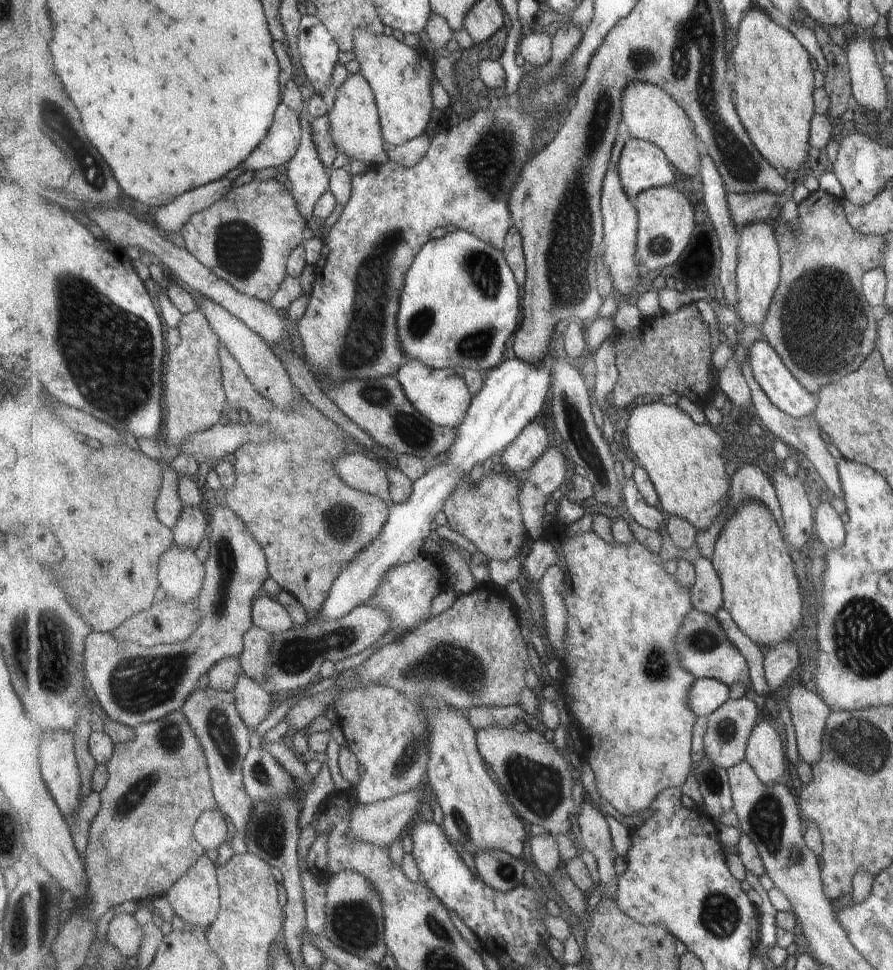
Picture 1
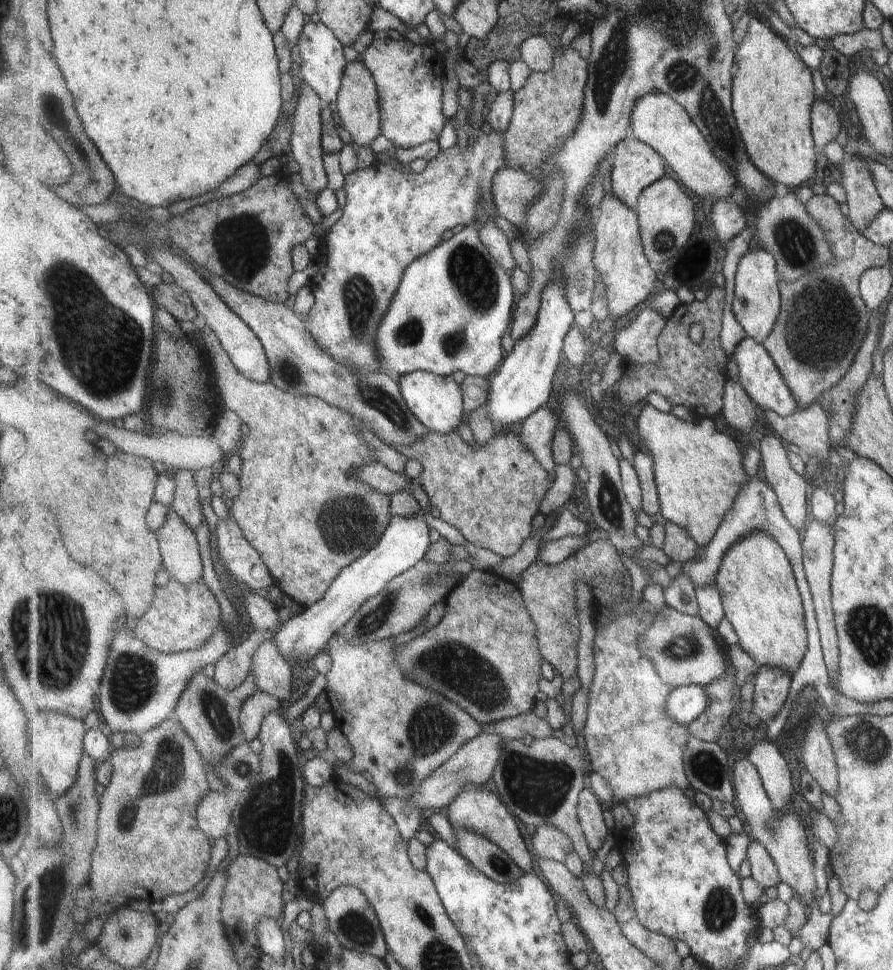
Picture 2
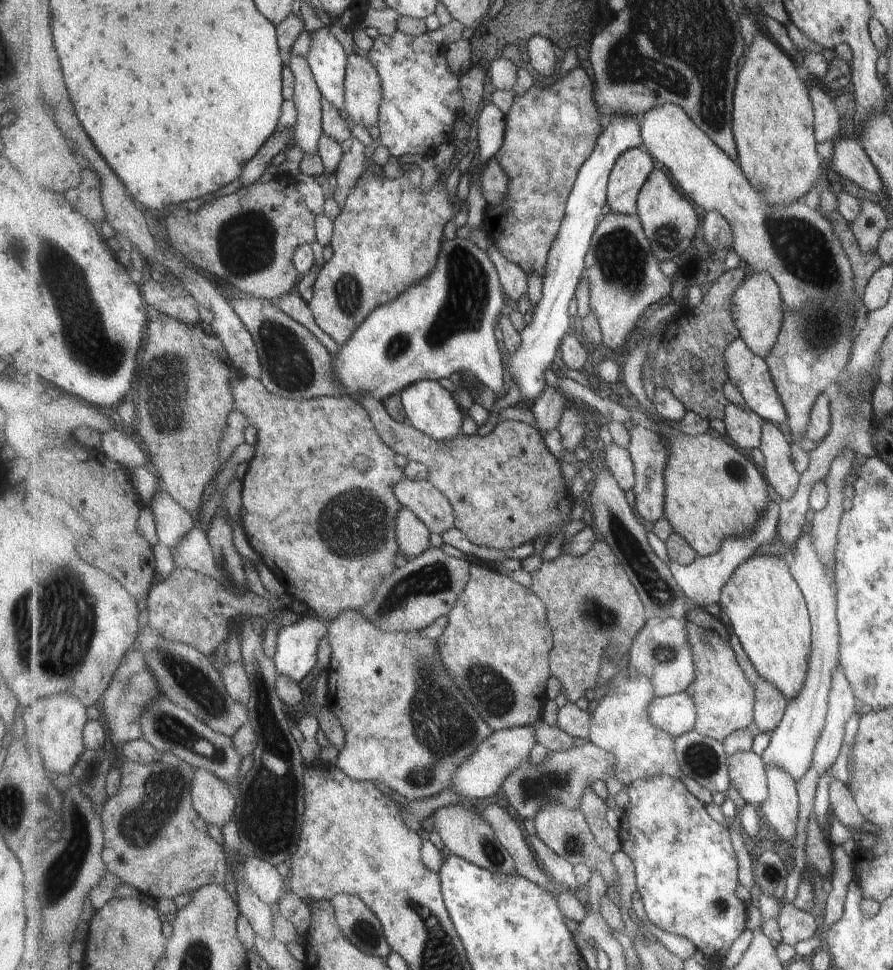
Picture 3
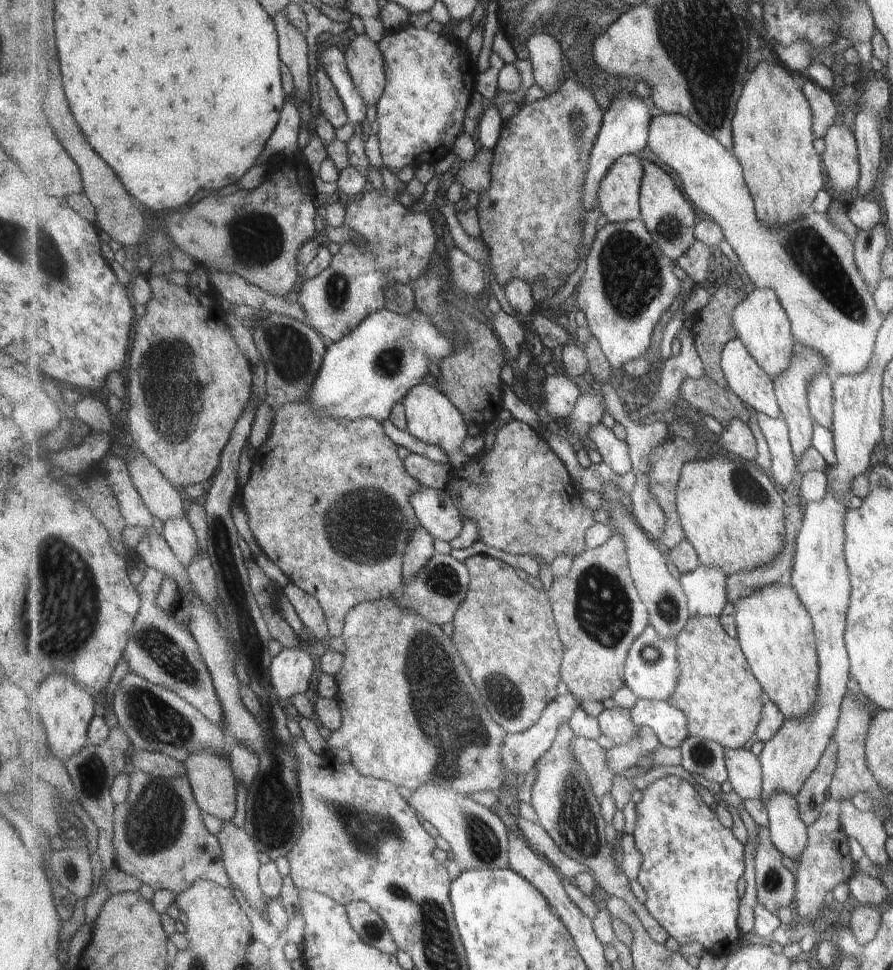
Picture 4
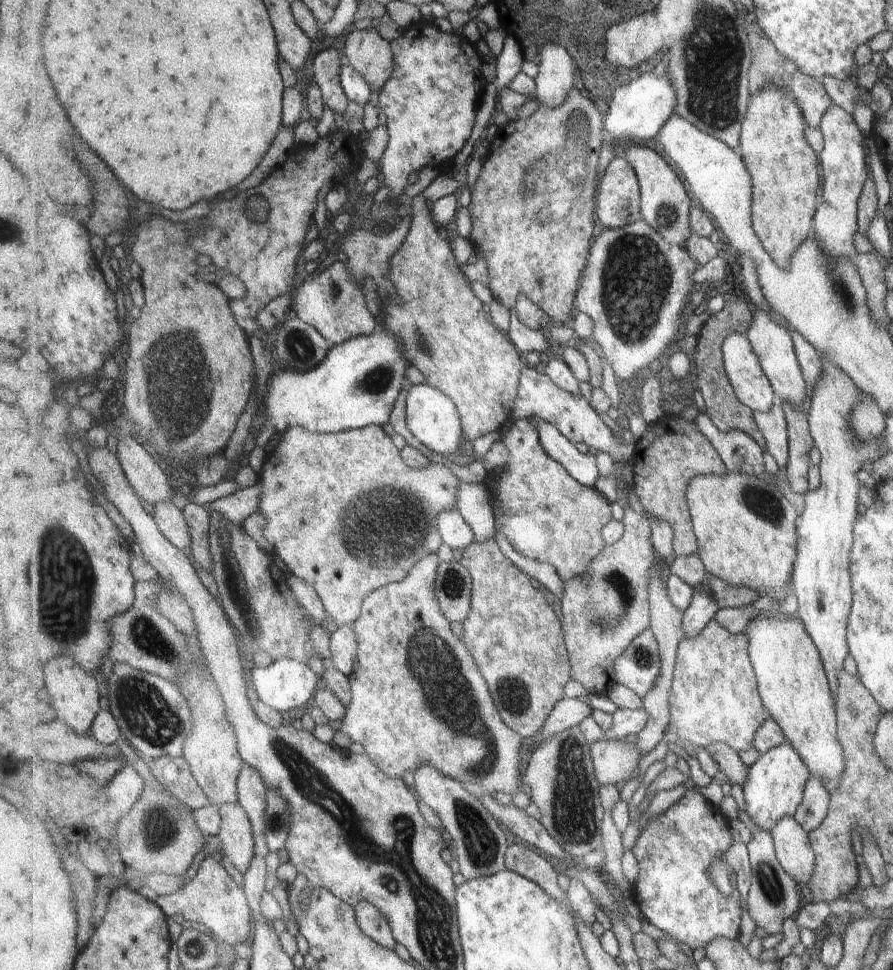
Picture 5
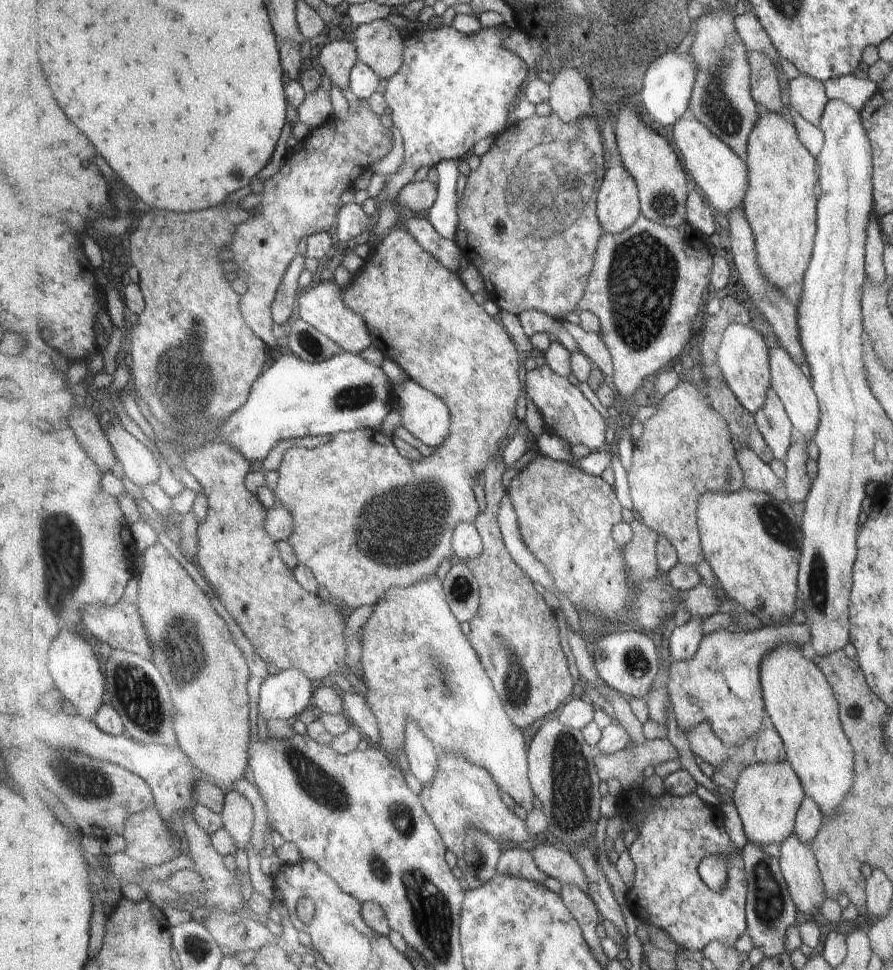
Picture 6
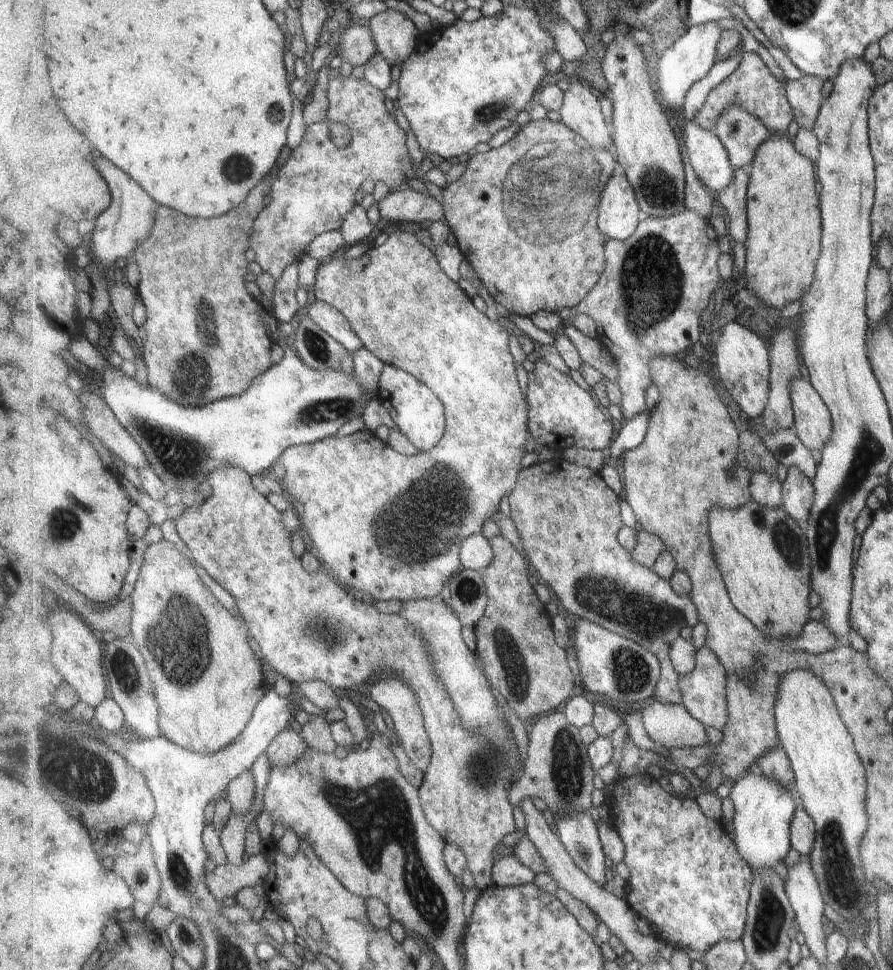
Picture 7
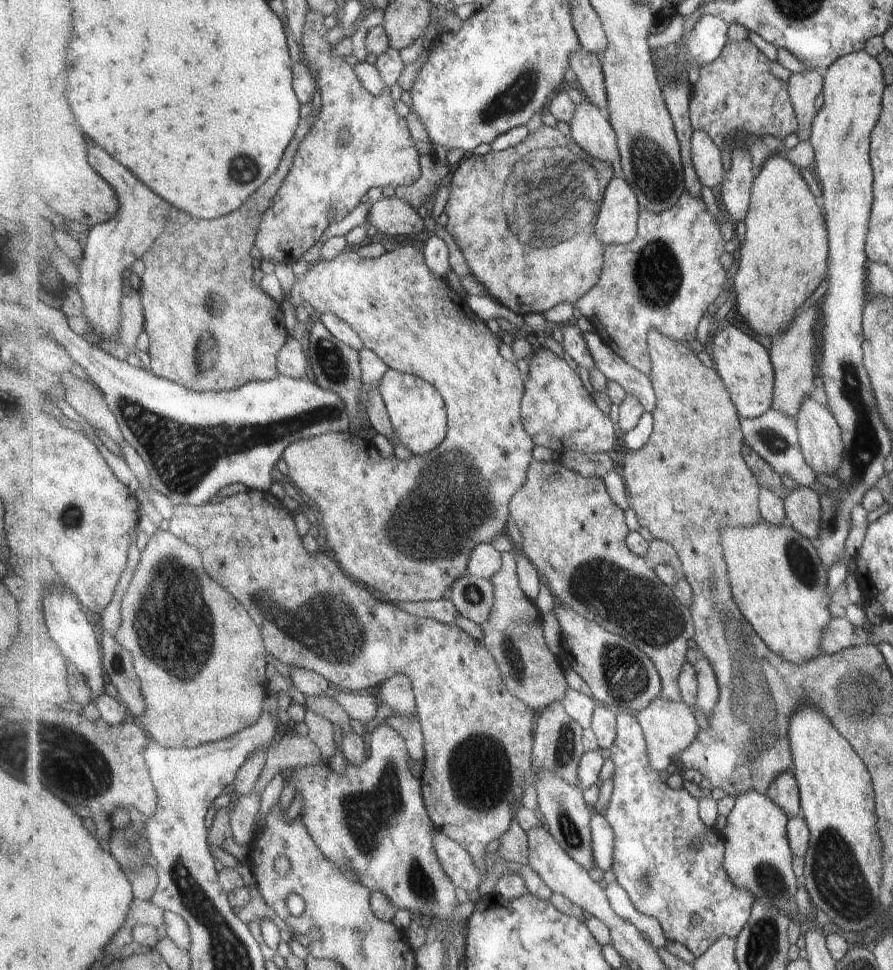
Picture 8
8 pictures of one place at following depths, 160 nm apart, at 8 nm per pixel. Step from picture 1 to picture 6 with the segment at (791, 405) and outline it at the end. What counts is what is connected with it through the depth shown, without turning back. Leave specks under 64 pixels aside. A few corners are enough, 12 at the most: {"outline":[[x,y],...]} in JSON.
{"outline":[[742,322],[718,350],[726,389],[751,414],[772,386],[770,350]]}

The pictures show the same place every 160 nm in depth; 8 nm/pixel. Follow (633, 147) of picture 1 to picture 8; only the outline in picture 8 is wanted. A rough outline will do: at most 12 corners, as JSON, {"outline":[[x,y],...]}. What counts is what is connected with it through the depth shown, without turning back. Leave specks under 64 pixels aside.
{"outline":[[613,178],[598,217],[605,246],[638,238],[638,195]]}

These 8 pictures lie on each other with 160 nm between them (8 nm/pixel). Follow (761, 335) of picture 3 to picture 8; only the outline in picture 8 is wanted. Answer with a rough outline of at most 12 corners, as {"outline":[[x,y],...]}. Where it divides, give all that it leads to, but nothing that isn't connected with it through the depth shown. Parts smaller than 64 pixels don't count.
{"outline":[[809,398],[797,418],[800,446],[817,474],[842,458],[837,420]]}

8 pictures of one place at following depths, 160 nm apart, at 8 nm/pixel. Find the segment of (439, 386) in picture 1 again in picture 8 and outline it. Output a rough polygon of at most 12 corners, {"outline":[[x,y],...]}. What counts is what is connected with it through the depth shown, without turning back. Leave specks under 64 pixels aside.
{"outline":[[390,369],[378,388],[395,434],[413,455],[447,438],[443,396]]}

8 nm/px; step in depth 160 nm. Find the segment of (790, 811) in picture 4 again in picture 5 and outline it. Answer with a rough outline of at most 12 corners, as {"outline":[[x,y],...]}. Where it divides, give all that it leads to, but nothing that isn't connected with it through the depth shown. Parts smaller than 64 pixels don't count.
{"outline":[[793,816],[771,830],[778,860],[802,886],[815,872],[809,832]]}

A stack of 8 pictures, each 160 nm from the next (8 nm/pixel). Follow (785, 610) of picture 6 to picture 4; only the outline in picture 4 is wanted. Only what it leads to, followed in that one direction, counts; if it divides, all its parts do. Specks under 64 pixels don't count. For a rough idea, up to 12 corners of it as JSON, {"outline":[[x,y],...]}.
{"outline":[[700,457],[676,501],[704,566],[773,564],[789,501],[759,464]]}

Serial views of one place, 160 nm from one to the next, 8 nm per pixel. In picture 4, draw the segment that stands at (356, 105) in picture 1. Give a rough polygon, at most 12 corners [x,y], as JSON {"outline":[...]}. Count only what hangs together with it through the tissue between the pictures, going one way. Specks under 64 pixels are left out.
{"outline":[[365,34],[346,51],[347,67],[367,106],[386,92],[382,51]]}

